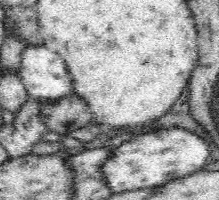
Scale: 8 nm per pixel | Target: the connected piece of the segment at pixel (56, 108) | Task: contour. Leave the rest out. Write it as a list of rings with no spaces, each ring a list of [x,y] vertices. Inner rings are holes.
[[[74,93],[52,103],[44,101],[44,105],[38,107],[38,110],[42,116],[42,125],[61,135],[86,127],[91,121],[91,113],[86,102]]]

